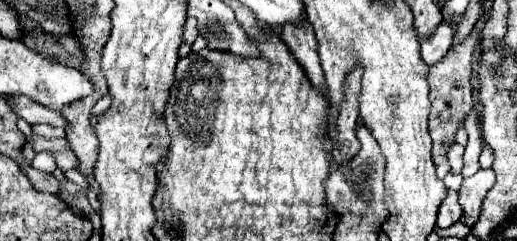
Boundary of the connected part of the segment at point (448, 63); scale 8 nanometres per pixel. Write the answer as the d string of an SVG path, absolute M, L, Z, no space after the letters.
M478 20L478 24L474 26L474 30L470 32L470 36L460 46L456 46L454 52L448 52L440 62L436 62L436 64L430 66L428 82L430 82L432 110L430 110L430 118L428 118L428 130L430 130L430 138L432 138L432 160L434 160L434 166L436 166L436 176L440 180L450 172L450 164L446 160L446 152L448 152L450 144L454 142L456 130L460 126L464 126L464 116L474 106L472 54L474 54L476 46L478 46L482 28L484 28L484 22Z

